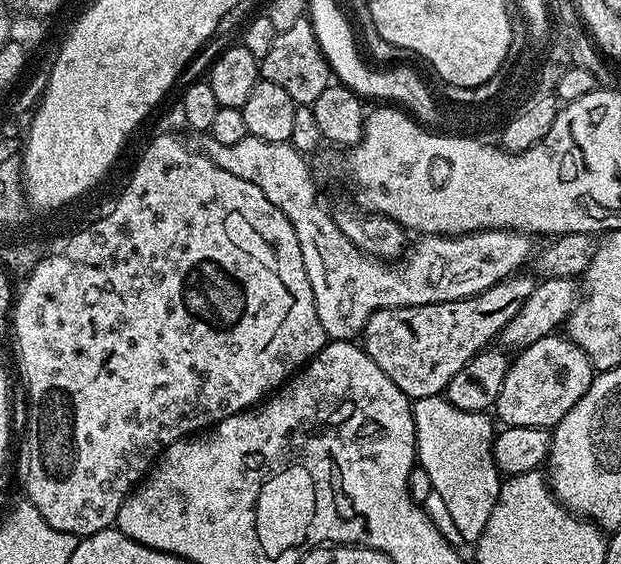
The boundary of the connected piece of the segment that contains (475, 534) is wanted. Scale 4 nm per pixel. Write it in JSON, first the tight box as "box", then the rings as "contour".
{"box":[416,409,502,544],"contour":[[[451,409],[447,413],[416,414],[417,463],[428,472],[433,493],[440,498],[457,534],[472,544],[485,530],[502,483],[502,476],[493,460],[492,441],[496,428],[493,428],[493,419],[487,413],[470,413],[464,409]]]}

